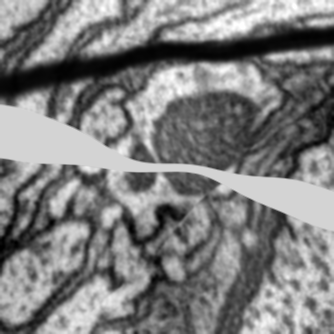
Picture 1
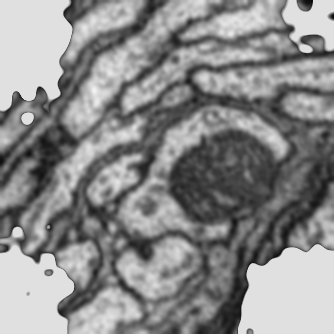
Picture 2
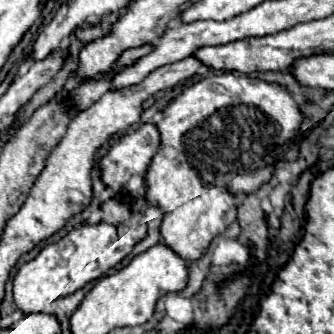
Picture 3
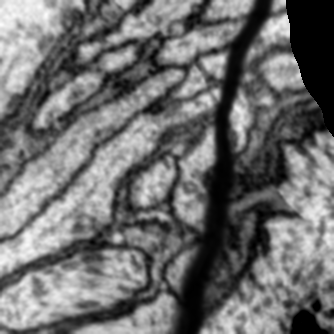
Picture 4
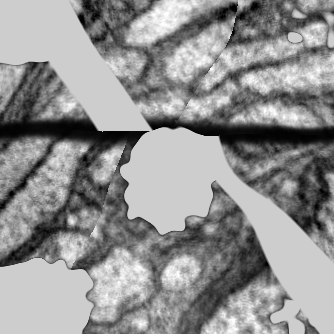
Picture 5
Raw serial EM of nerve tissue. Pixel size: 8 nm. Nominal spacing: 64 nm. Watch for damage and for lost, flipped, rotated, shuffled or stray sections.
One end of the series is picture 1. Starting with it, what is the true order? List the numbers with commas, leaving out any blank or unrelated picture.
1, 2, 3, 4, 5

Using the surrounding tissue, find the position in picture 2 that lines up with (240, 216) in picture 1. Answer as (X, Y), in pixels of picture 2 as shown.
(224, 265)

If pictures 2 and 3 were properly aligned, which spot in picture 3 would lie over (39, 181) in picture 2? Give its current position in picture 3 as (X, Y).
(35, 171)

